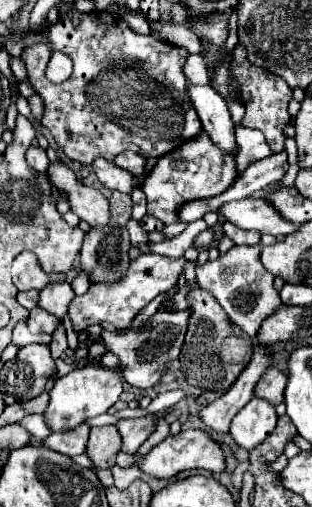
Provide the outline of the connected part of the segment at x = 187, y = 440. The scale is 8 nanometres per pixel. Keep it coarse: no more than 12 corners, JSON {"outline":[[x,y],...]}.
{"outline":[[201,429],[169,435],[145,457],[119,453],[169,481],[189,469],[225,471],[225,455]]}

